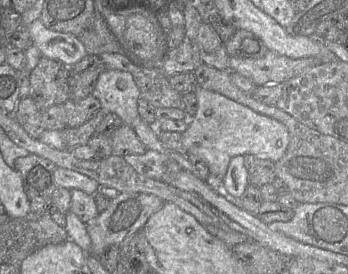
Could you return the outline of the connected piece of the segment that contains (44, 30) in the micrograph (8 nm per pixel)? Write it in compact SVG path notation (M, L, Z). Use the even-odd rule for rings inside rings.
M40 19L28 25L33 44L42 55L57 60L66 67L73 67L87 55L84 44L78 36L47 28Z

